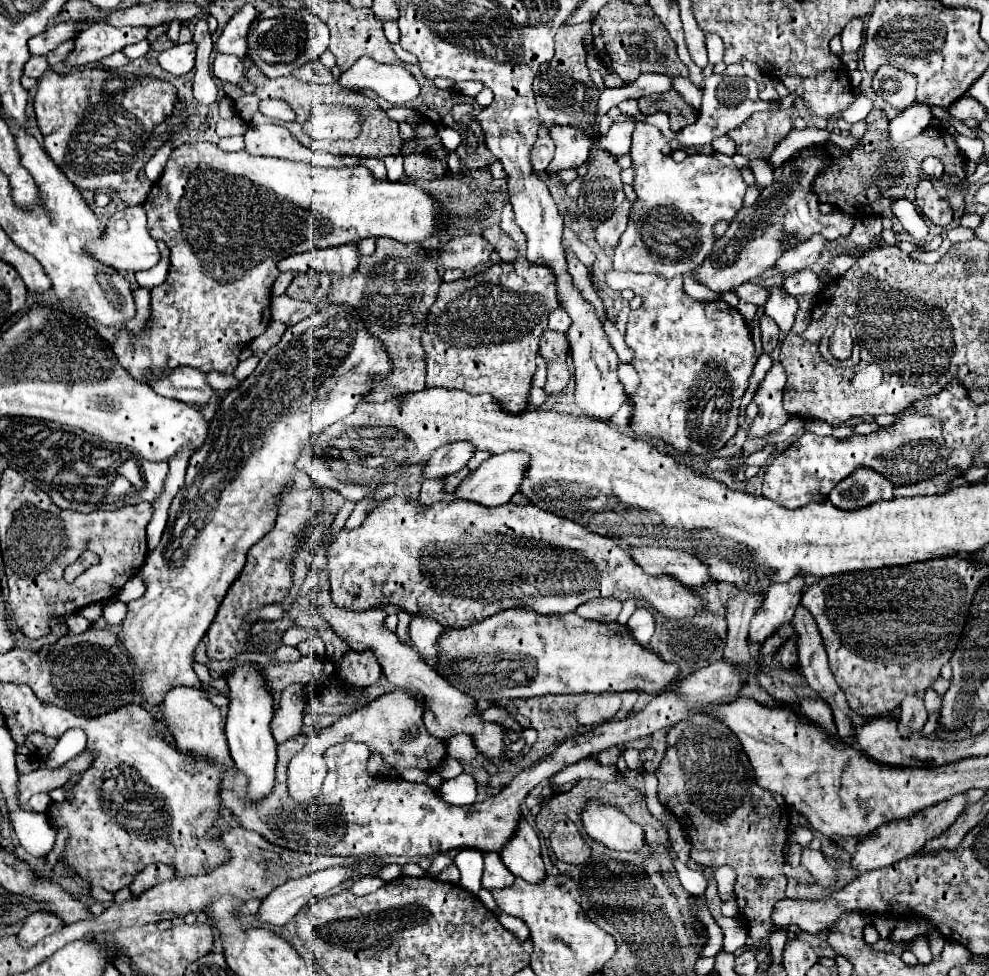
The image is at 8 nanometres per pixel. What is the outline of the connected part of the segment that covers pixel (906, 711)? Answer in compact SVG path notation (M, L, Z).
M919 693L905 697L901 703L901 715L899 715L899 727L903 735L911 731L921 731L925 721L927 721L927 709L925 709L923 697Z

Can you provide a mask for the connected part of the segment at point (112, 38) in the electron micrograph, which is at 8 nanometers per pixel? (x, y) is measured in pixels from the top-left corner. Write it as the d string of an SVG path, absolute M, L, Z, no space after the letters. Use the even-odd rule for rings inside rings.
M93 21L75 37L75 49L65 63L71 67L99 63L103 57L123 51L131 43L143 41L147 33L149 27L113 27L109 23Z

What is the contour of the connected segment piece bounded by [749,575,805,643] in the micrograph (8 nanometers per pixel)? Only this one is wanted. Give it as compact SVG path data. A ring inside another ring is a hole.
M795 575L787 583L773 583L769 585L767 593L763 593L763 603L755 611L749 639L761 643L769 633L777 631L783 623L793 619L795 609L801 605L801 589L805 587L805 577Z

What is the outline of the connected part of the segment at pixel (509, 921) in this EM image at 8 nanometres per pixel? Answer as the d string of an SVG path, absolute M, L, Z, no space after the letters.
M501 913L499 915L499 921L501 921L501 925L505 925L505 929L513 931L517 937L521 937L521 939L527 939L529 937L529 927L525 925L525 921L521 921L517 917L511 917L507 913Z

